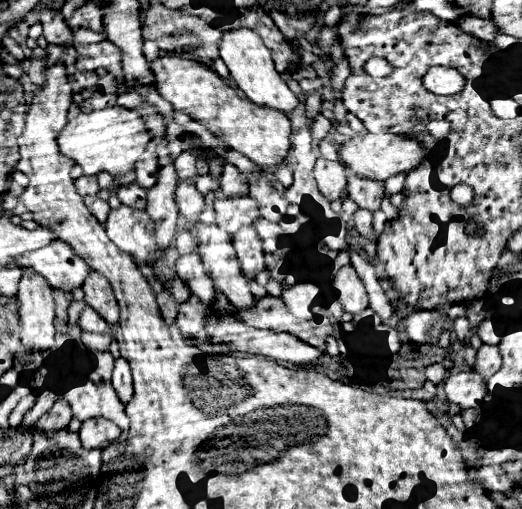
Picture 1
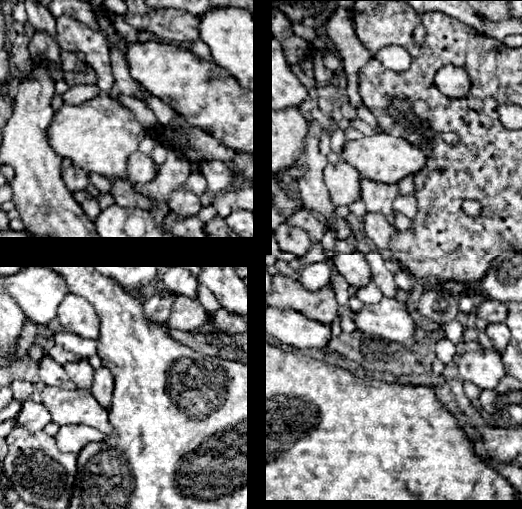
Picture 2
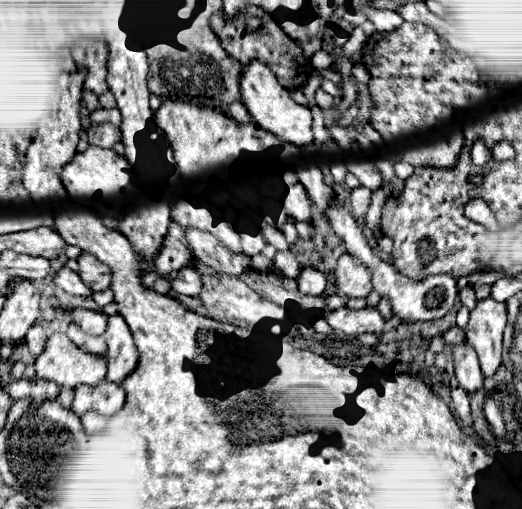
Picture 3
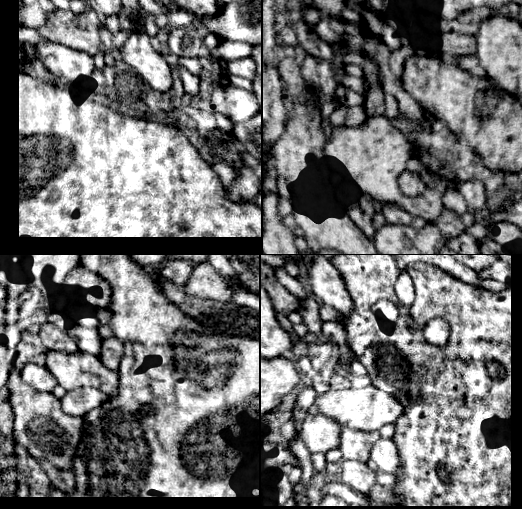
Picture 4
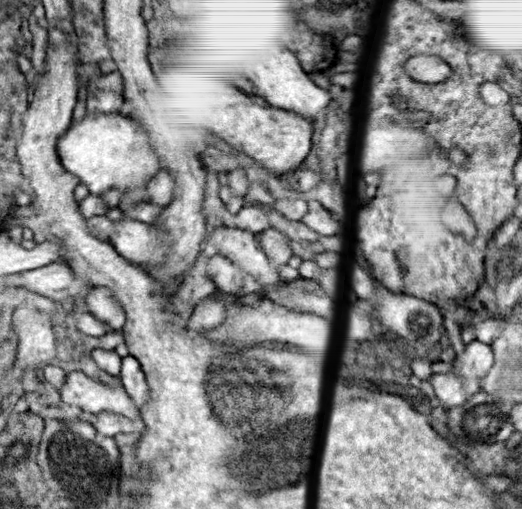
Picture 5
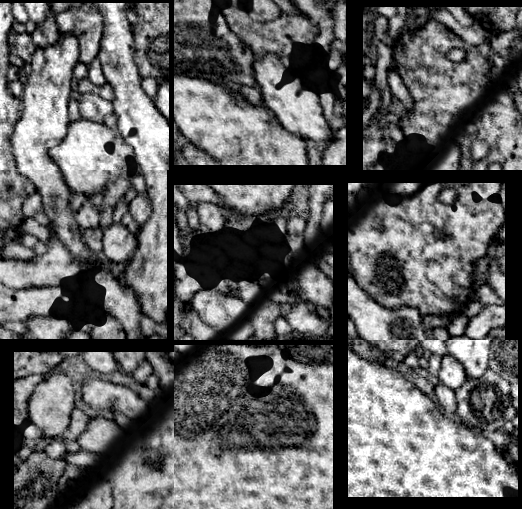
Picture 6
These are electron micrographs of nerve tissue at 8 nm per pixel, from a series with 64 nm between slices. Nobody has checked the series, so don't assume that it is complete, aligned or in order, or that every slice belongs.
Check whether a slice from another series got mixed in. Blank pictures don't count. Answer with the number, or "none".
none

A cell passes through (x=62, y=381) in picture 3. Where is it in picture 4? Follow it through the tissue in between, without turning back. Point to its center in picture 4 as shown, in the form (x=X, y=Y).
(x=72, y=369)

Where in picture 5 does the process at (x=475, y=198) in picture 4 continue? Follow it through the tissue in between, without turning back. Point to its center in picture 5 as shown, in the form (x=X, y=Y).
(x=257, y=192)

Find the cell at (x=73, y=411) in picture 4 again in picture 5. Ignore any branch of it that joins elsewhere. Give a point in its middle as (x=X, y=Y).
(x=109, y=424)

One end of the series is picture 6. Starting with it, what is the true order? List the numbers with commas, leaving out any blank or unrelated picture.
6, 3, 5, 1, 2, 4

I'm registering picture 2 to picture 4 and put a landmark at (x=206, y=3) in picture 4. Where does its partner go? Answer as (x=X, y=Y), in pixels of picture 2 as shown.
(x=464, y=263)

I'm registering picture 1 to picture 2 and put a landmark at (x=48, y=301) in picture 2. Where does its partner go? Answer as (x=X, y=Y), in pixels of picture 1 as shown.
(x=73, y=273)

